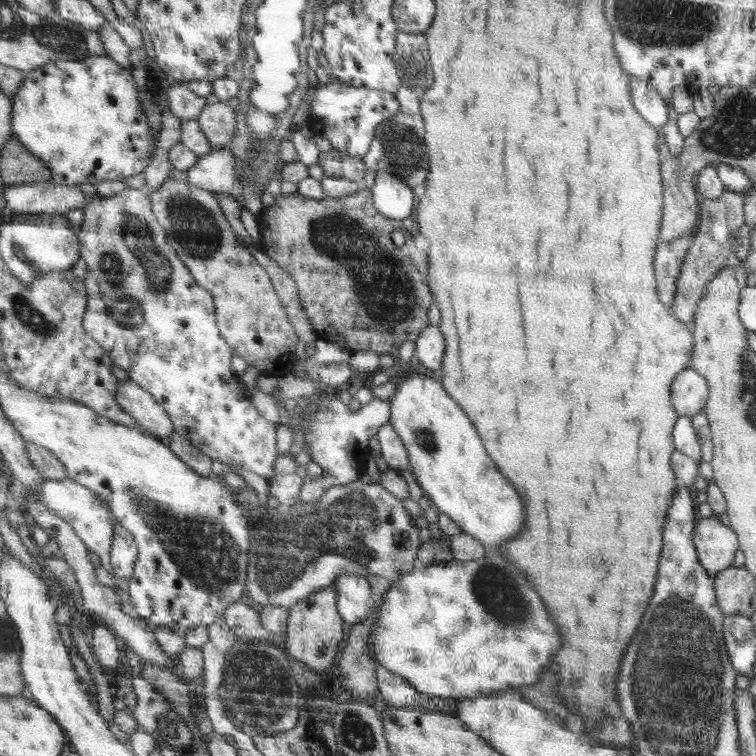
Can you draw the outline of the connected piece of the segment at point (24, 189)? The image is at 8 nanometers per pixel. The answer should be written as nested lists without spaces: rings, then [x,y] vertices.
[[[48,181],[25,185],[6,185],[6,206],[19,213],[67,214],[88,206],[91,197],[80,186]]]

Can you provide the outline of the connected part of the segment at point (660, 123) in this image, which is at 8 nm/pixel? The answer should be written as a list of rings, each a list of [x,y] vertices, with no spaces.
[[[630,76],[630,82],[632,82],[632,101],[642,118],[653,126],[664,127],[669,122],[668,107],[658,94],[658,90],[634,76]]]

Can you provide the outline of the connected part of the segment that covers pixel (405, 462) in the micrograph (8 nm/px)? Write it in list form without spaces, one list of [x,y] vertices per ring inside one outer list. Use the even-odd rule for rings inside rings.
[[[388,422],[383,424],[378,432],[382,457],[388,463],[389,469],[402,472],[409,465],[408,448],[397,430]]]

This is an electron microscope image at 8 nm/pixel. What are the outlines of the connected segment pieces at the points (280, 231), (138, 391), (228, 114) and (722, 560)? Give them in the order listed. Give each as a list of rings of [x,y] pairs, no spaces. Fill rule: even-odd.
[[[363,188],[362,190],[360,190],[360,192],[356,192],[356,194],[350,194],[349,196],[344,196],[340,198],[330,198],[325,196],[320,200],[316,200],[314,198],[306,198],[305,195],[301,195],[298,192],[292,193],[290,195],[278,196],[276,197],[274,205],[263,208],[263,212],[260,214],[258,220],[260,226],[260,242],[258,247],[260,250],[264,251],[264,253],[266,253],[266,255],[268,255],[268,257],[270,257],[274,262],[278,263],[278,266],[280,266],[280,268],[283,268],[291,276],[292,280],[294,280],[294,282],[297,284],[297,289],[299,292],[299,301],[301,302],[301,305],[304,308],[304,312],[306,312],[306,315],[308,315],[310,323],[313,323],[313,328],[316,332],[317,339],[322,339],[326,341],[329,340],[330,342],[333,342],[333,344],[336,344],[337,346],[340,346],[344,349],[349,349],[352,352],[364,350],[377,353],[378,355],[387,353],[392,354],[393,351],[399,350],[402,344],[404,344],[404,342],[406,342],[407,340],[415,342],[420,337],[420,334],[425,329],[428,329],[430,327],[428,310],[430,310],[430,306],[434,304],[434,298],[432,298],[432,294],[430,294],[430,286],[428,286],[428,256],[426,256],[424,252],[408,252],[406,248],[412,248],[412,243],[410,243],[410,246],[406,246],[406,244],[403,246],[396,246],[396,244],[392,242],[392,238],[390,238],[390,232],[393,232],[393,230],[398,228],[392,228],[392,226],[396,226],[396,224],[390,224],[390,222],[400,222],[400,226],[403,226],[404,223],[402,221],[395,221],[392,218],[386,217],[386,215],[378,213],[377,207],[374,206],[373,193],[368,188]]]
[[[131,380],[118,388],[118,401],[150,434],[167,441],[176,433],[173,418],[149,391]]]
[[[225,101],[206,104],[202,109],[200,122],[202,132],[214,151],[226,148],[238,130],[234,106]]]
[[[713,516],[702,517],[698,521],[694,542],[700,563],[705,566],[711,577],[721,570],[728,569],[732,564],[738,541],[732,528],[720,524]]]

